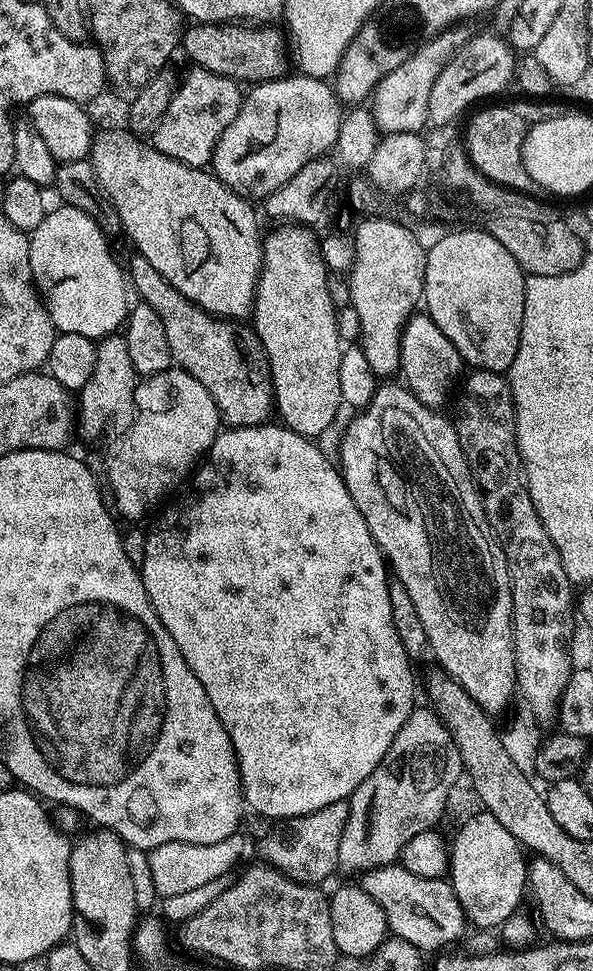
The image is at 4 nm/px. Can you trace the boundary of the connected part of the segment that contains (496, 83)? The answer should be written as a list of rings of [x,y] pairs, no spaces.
[[[473,35],[468,43],[456,53],[452,61],[444,67],[442,74],[438,74],[434,82],[434,90],[430,90],[428,119],[433,125],[451,125],[452,119],[460,115],[463,117],[473,107],[471,104],[475,100],[496,96],[508,83],[510,85],[513,83],[518,67],[517,53],[503,35],[491,35]]]

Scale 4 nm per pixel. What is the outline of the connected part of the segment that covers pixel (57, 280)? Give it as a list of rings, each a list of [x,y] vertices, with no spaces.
[[[61,203],[59,207],[53,207],[47,212],[40,225],[29,235],[32,281],[36,284],[40,299],[48,308],[57,333],[82,334],[86,338],[99,341],[105,336],[113,335],[127,321],[130,288],[126,283],[126,272],[122,264],[112,257],[112,252],[108,249],[109,237],[96,225],[94,218],[69,204]]]

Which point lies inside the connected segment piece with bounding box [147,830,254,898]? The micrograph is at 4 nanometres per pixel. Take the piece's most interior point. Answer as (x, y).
(175, 867)

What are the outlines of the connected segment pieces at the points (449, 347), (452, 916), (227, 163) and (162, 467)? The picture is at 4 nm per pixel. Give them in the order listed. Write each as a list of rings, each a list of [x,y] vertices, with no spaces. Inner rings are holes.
[[[427,314],[413,315],[412,319],[408,321],[407,326],[404,328],[403,337],[400,339],[400,372],[404,374],[405,387],[415,394],[420,402],[424,405],[439,409],[443,407],[448,398],[455,395],[459,384],[464,376],[466,365],[458,353],[457,347],[454,342],[439,330],[436,323],[433,322]]]
[[[397,862],[363,873],[362,886],[366,894],[370,894],[370,898],[382,906],[389,933],[397,939],[410,941],[421,953],[447,949],[444,948],[447,944],[454,943],[456,939],[457,943],[465,935],[464,907],[458,902],[447,879],[418,878],[418,874],[410,874],[410,870]]]
[[[289,74],[279,80],[266,80],[249,87],[241,99],[234,122],[222,130],[216,142],[210,161],[211,171],[230,191],[237,192],[239,196],[266,198],[290,182],[290,178],[294,178],[294,174],[298,174],[306,162],[335,149],[341,117],[342,102],[336,96],[335,87],[327,79],[315,80],[313,76]]]
[[[179,366],[137,383],[135,416],[128,433],[108,452],[108,484],[116,499],[115,511],[128,520],[142,519],[175,484],[183,482],[184,475],[186,480],[222,428],[220,411],[210,390]]]

